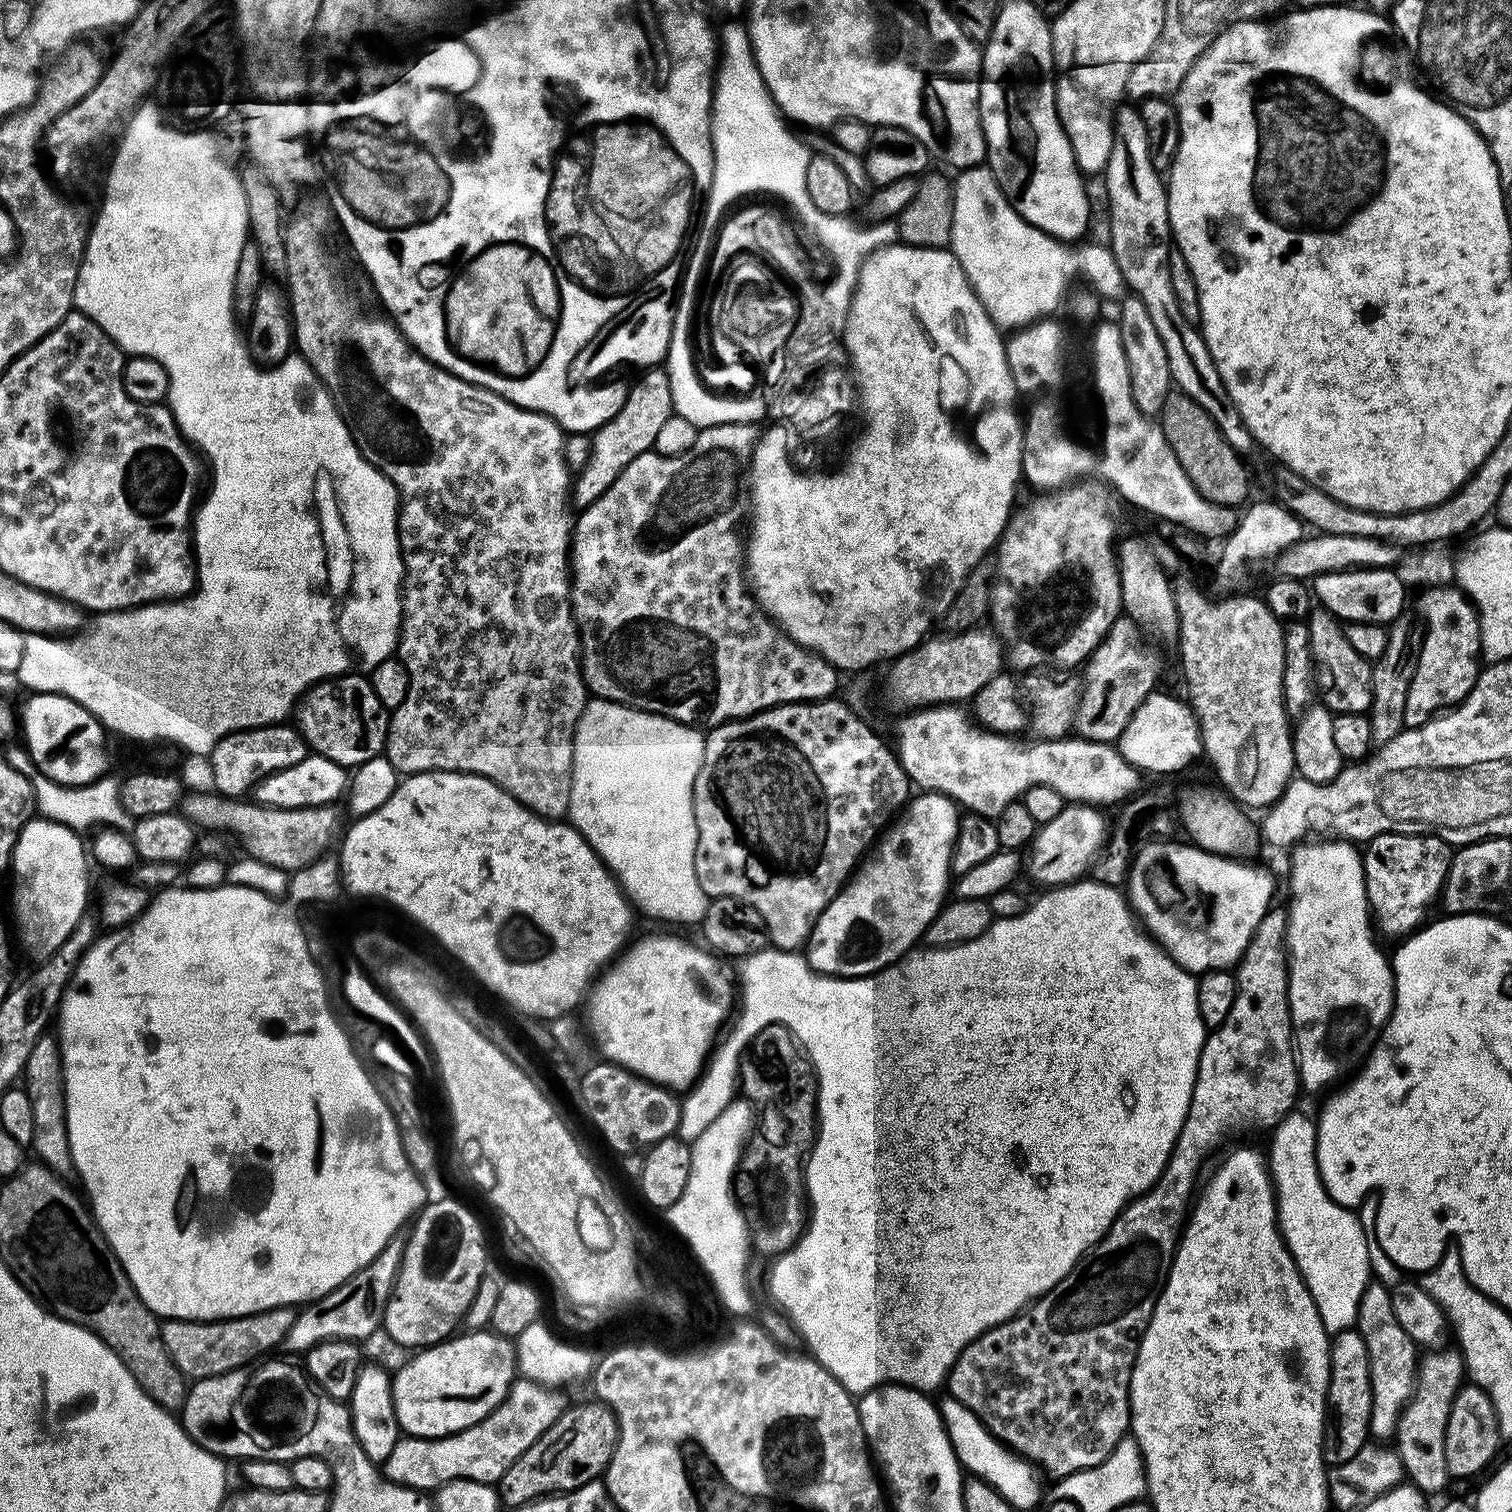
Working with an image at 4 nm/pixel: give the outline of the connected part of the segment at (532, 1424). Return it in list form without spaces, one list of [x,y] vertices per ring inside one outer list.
[[[517,1378],[506,1398],[482,1422],[449,1436],[425,1440],[423,1436],[405,1435],[400,1438],[390,1456],[382,1463],[382,1472],[393,1484],[417,1490],[439,1490],[451,1480],[473,1480],[495,1485],[506,1470],[561,1416],[566,1401],[560,1390],[544,1387],[536,1381]]]

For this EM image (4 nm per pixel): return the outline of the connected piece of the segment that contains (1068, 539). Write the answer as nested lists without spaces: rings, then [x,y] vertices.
[[[1077,482],[1067,488],[1037,495],[1040,497],[1033,504],[1026,505],[1021,512],[1019,509],[1009,519],[1008,527],[1005,528],[1003,536],[998,541],[1000,560],[998,559],[996,579],[992,586],[990,624],[996,635],[1006,645],[1006,660],[1009,665],[1013,664],[1016,668],[1028,668],[1024,670],[1040,670],[1043,669],[1040,668],[1043,664],[1053,664],[1056,667],[1053,669],[1056,670],[1072,670],[1075,664],[1081,665],[1091,657],[1093,650],[1104,640],[1104,635],[1112,629],[1113,622],[1121,619],[1122,605],[1120,599],[1122,598],[1122,590],[1120,589],[1120,565],[1116,545],[1118,535],[1116,536],[1116,520],[1112,517],[1112,500],[1108,497],[1109,489],[1103,483],[1100,483],[1101,485],[1092,483],[1096,482]]]

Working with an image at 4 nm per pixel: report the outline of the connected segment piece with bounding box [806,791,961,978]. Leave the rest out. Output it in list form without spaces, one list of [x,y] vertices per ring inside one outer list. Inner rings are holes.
[[[925,791],[917,800],[916,797],[909,799],[899,819],[875,841],[858,871],[840,889],[830,906],[822,910],[818,922],[812,927],[806,945],[806,959],[815,972],[845,978],[873,976],[897,960],[903,960],[921,943],[924,931],[945,903],[944,891],[950,888],[952,847],[960,818],[956,801],[941,792]]]

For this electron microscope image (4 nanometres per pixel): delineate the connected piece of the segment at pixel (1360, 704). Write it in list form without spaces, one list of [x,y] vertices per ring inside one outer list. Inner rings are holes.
[[[1316,610],[1307,617],[1312,643],[1314,688],[1319,703],[1325,704],[1333,714],[1342,712],[1367,713],[1372,704],[1372,664],[1346,642],[1341,621],[1327,610]]]

